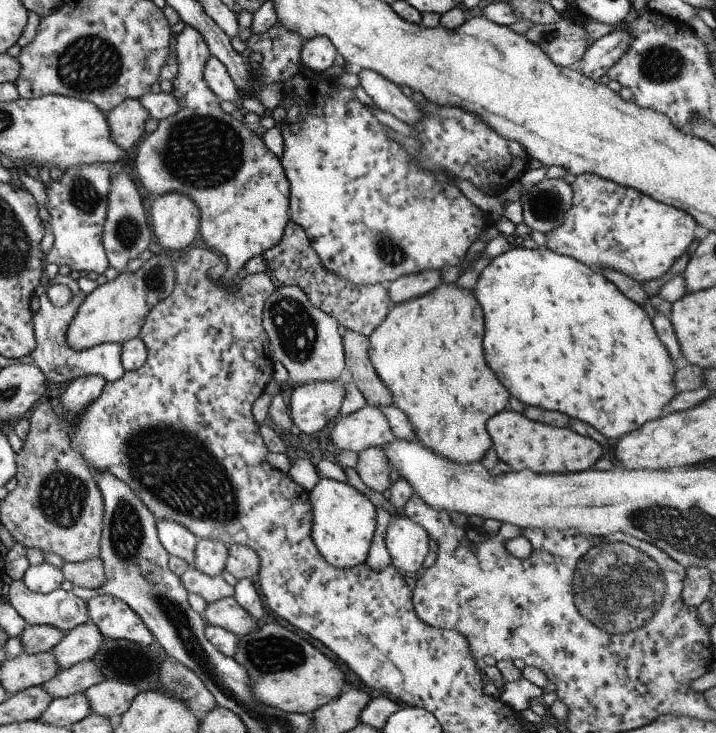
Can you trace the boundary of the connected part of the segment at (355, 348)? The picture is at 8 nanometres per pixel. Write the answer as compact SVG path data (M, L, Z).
M347 331L342 335L342 340L346 366L352 372L353 383L362 392L367 404L373 407L394 407L392 394L384 386L384 382L380 380L380 376L376 374L376 370L370 362L368 356L368 350L370 350L369 337L354 331Z

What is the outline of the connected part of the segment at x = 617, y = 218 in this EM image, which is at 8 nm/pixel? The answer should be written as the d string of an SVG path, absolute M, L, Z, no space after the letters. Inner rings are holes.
M581 174L571 184L572 206L562 224L546 234L546 248L574 257L598 271L616 269L636 282L662 278L688 252L696 239L696 220L687 212L667 205L639 190L625 187L596 174Z

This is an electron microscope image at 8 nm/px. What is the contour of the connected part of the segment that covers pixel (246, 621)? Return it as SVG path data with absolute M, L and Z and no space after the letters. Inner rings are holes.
M234 597L207 604L201 616L206 624L225 628L238 636L248 634L258 627L258 620L254 620Z

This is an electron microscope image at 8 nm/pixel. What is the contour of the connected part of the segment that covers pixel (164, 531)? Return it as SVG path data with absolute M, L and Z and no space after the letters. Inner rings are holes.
M157 520L158 538L169 555L182 557L194 567L195 550L199 539L182 524L173 520Z

